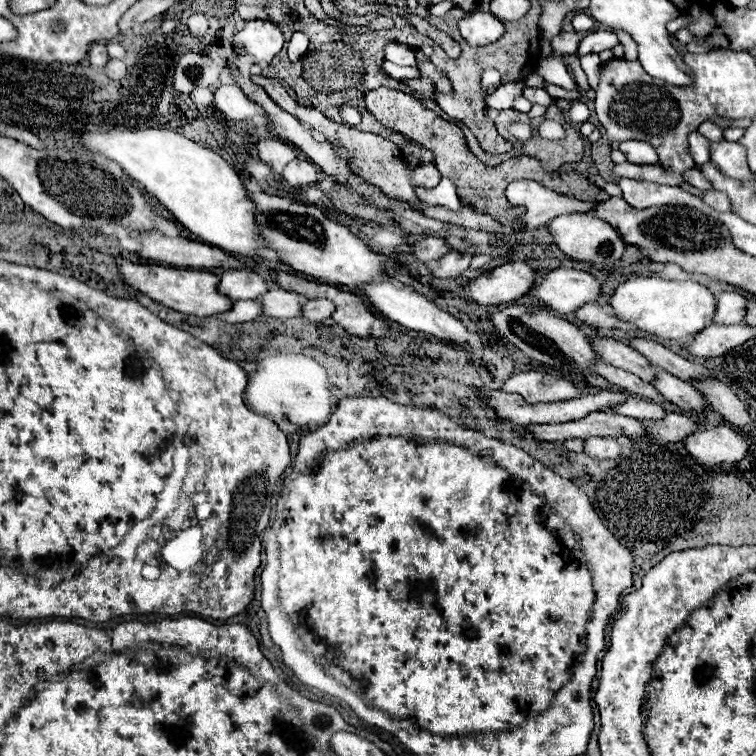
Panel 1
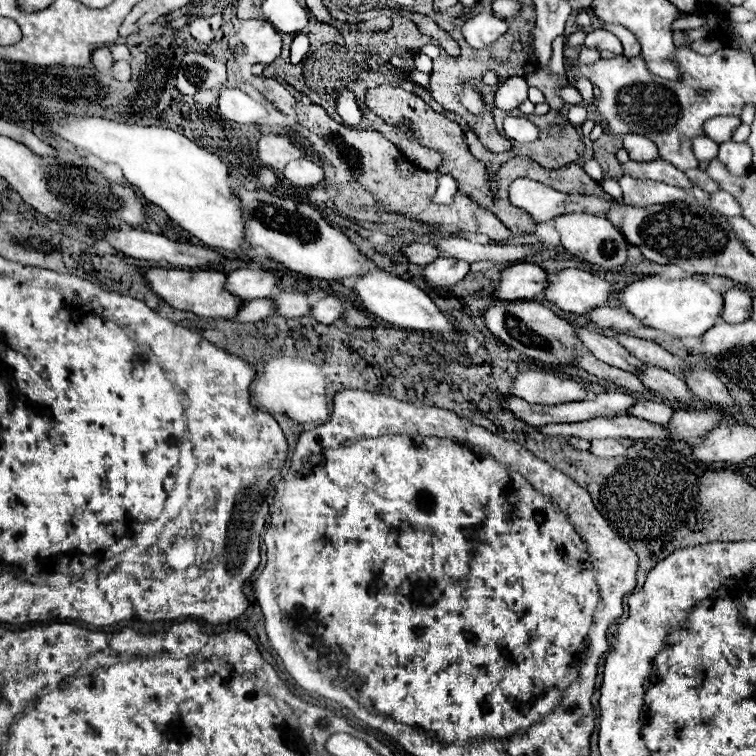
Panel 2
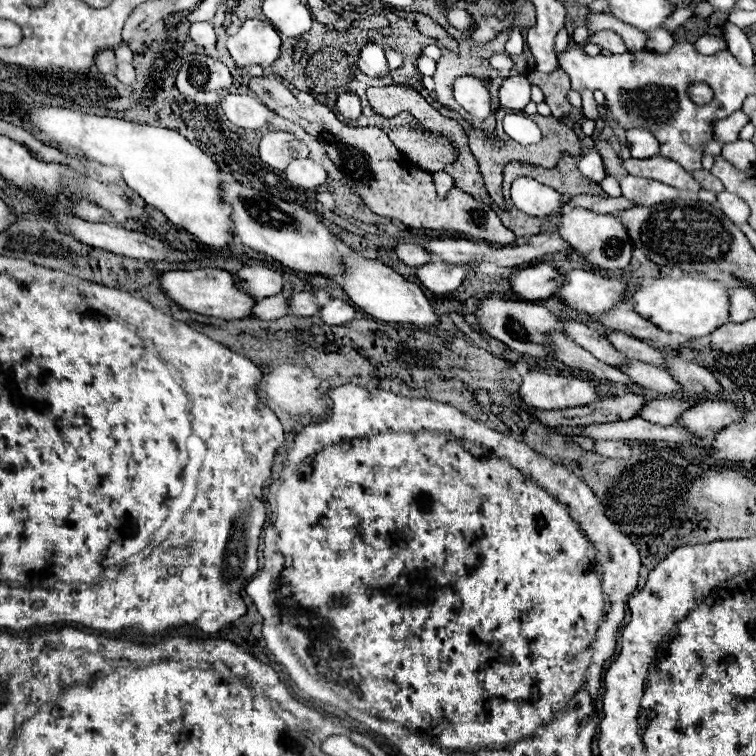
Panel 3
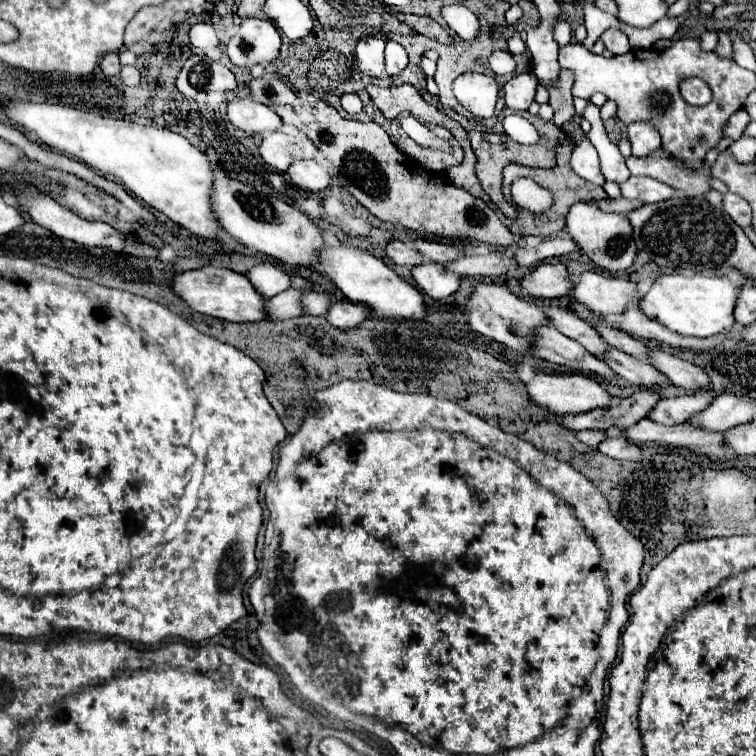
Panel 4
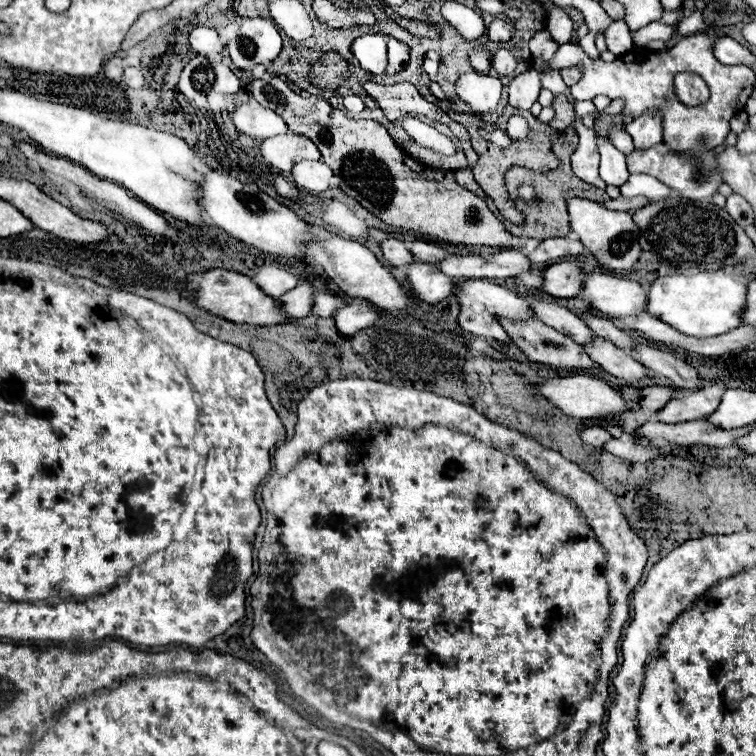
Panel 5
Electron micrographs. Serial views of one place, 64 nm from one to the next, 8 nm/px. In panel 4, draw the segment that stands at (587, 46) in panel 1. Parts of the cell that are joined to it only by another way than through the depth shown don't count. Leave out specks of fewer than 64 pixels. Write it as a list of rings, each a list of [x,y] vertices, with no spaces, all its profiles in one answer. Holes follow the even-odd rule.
[[[618,28],[606,30],[600,38],[602,38],[606,50],[610,50],[612,54],[622,54],[622,52],[630,52],[630,50],[632,50],[626,34],[624,34],[622,30],[618,30]]]

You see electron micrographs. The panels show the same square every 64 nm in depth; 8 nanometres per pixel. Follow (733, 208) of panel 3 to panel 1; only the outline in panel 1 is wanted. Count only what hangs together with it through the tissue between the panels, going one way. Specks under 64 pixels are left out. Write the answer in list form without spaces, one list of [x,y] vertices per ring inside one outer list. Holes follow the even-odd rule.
[[[707,190],[703,192],[702,199],[708,206],[718,212],[732,212],[732,204],[724,192],[718,190]]]

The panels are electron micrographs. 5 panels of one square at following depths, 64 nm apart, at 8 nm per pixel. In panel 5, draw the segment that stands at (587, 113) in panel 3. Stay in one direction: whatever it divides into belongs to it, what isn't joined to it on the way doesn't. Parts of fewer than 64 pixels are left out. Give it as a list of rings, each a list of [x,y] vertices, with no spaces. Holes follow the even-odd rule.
[[[598,138],[600,144],[600,176],[604,178],[604,182],[608,186],[622,186],[630,172],[626,170],[626,156],[622,152],[618,152],[606,138]]]

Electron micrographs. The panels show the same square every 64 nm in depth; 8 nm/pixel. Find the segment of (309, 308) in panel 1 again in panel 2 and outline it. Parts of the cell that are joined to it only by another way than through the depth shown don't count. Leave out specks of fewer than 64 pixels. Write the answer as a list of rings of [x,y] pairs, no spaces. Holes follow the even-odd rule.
[[[328,296],[328,298],[324,298],[322,302],[318,302],[318,304],[312,306],[310,316],[314,316],[320,324],[328,324],[328,326],[330,326],[330,324],[342,320],[344,312],[346,312],[346,310],[344,310],[342,302],[340,302],[338,298],[334,298],[334,296]]]

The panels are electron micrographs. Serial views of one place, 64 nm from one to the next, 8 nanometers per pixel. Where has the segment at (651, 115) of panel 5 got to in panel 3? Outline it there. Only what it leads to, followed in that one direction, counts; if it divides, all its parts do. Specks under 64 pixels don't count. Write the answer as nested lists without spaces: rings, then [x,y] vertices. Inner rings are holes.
[[[630,128],[626,132],[626,140],[628,140],[628,148],[632,152],[632,158],[656,156],[660,152],[660,142],[646,128]]]

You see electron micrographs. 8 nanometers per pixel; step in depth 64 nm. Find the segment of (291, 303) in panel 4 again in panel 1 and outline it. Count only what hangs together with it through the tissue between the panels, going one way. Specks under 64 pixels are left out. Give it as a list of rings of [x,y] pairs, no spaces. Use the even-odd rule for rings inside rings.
[[[238,300],[232,304],[232,312],[218,314],[220,320],[242,322],[242,320],[258,320],[262,316],[262,302],[260,300]]]

